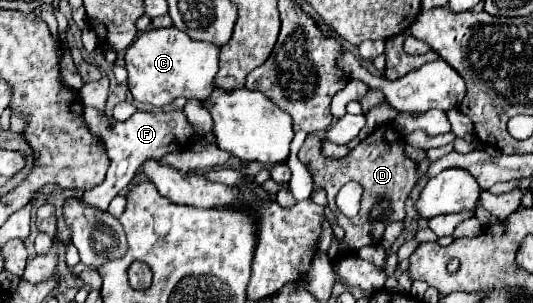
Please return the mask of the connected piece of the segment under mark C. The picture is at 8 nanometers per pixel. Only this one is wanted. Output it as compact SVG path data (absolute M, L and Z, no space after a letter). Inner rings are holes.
M174 26L152 28L140 34L126 52L128 90L136 102L158 108L172 106L180 96L206 100L214 90L214 76L218 74L218 52L220 48L216 44L192 40Z

